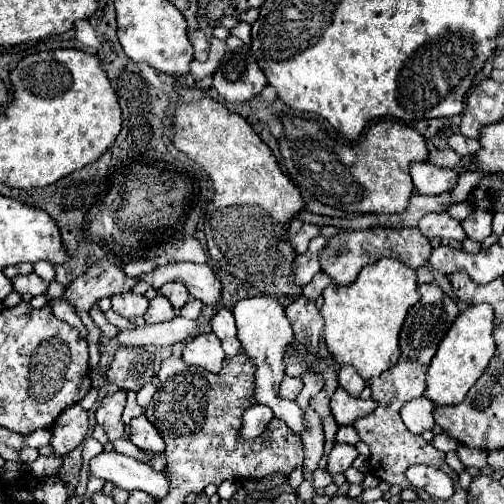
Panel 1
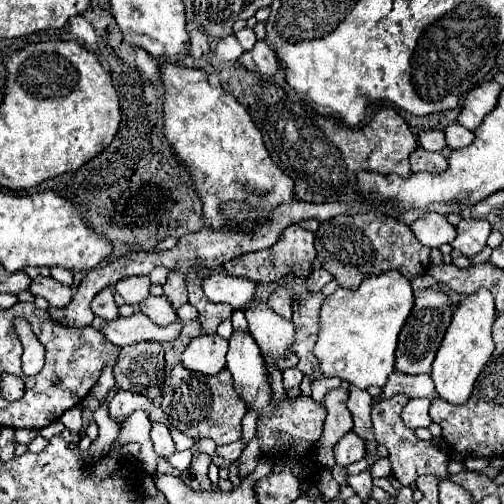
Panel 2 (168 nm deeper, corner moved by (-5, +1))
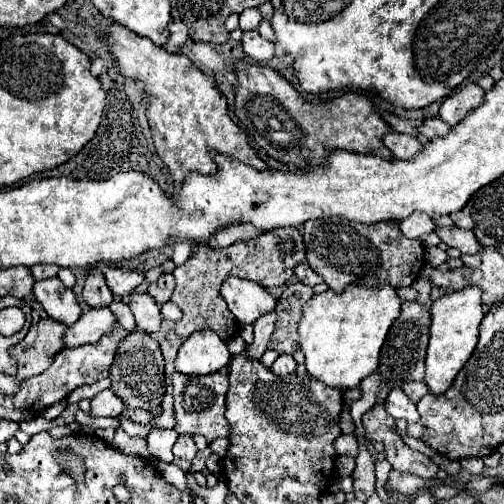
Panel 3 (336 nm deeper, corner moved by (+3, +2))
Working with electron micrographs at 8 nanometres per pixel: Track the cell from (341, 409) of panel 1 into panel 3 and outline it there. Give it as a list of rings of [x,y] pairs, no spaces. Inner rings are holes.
[[[412,381],[412,383],[404,383],[404,385],[400,385],[400,387],[406,391],[406,395],[408,395],[414,403],[418,403],[424,395],[430,393],[430,389],[428,389],[428,385],[426,385],[424,381]]]

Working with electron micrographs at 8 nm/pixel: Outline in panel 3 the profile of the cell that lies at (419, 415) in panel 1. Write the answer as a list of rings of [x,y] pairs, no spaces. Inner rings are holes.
[[[394,387],[390,393],[388,393],[388,397],[386,397],[386,411],[388,411],[388,415],[390,417],[394,417],[394,419],[404,419],[404,421],[420,421],[420,415],[418,415],[418,411],[416,411],[416,405],[408,399],[408,395],[402,391],[402,389],[398,389],[398,387]]]

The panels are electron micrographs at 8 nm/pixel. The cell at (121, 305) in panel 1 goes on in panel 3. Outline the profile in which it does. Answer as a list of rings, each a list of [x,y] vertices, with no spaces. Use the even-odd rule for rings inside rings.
[[[104,267],[102,273],[114,295],[130,295],[144,281],[144,273],[128,267]]]

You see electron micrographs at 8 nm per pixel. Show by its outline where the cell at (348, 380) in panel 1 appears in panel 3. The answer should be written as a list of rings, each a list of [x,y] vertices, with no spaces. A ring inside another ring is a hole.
[[[360,443],[360,455],[356,457],[356,471],[352,475],[354,479],[354,495],[360,501],[366,501],[376,491],[376,477],[374,477],[374,461],[370,453],[366,451],[364,443]]]

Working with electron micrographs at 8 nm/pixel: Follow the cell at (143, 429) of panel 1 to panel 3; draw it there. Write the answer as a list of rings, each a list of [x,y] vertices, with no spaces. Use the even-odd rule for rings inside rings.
[[[152,429],[148,433],[148,451],[164,461],[164,463],[172,463],[174,455],[172,455],[172,445],[176,443],[178,433],[174,429]]]

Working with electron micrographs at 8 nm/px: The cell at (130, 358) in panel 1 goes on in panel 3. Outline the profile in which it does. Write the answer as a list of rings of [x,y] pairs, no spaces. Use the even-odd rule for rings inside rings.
[[[140,329],[126,335],[126,339],[122,339],[118,345],[118,353],[110,367],[110,379],[112,391],[124,401],[126,409],[152,411],[152,407],[160,407],[162,397],[166,393],[166,383],[164,383],[164,359],[158,341],[154,341],[148,333]]]

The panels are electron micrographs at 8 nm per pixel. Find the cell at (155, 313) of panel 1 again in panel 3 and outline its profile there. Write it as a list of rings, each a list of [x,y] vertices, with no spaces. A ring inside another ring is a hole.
[[[132,293],[128,307],[130,307],[132,315],[136,317],[136,327],[138,329],[142,329],[146,333],[154,333],[154,331],[160,329],[162,313],[160,313],[160,305],[152,299],[152,295]]]

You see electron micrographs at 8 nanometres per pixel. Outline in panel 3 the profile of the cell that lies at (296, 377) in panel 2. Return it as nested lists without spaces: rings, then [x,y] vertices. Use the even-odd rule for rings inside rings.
[[[280,355],[272,367],[270,367],[276,375],[288,375],[288,373],[294,373],[296,371],[296,361],[292,355]]]

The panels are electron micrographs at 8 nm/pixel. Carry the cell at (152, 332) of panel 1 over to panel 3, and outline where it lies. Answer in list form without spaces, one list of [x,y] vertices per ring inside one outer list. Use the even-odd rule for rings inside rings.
[[[108,307],[104,309],[88,309],[72,327],[64,331],[64,347],[78,347],[96,343],[104,333],[112,333],[118,325],[118,319],[114,313],[110,313]]]

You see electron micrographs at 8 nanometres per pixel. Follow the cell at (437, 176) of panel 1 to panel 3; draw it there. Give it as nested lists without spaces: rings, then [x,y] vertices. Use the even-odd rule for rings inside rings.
[[[390,129],[388,135],[384,135],[382,141],[392,151],[392,155],[396,159],[410,159],[410,157],[414,157],[416,153],[422,151],[422,145],[416,137],[406,135],[406,133],[398,133],[394,129]]]

